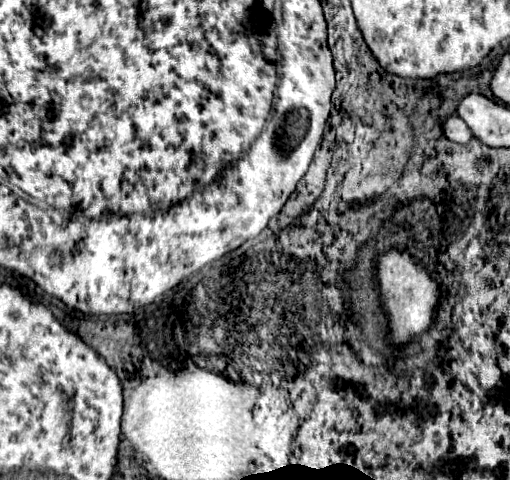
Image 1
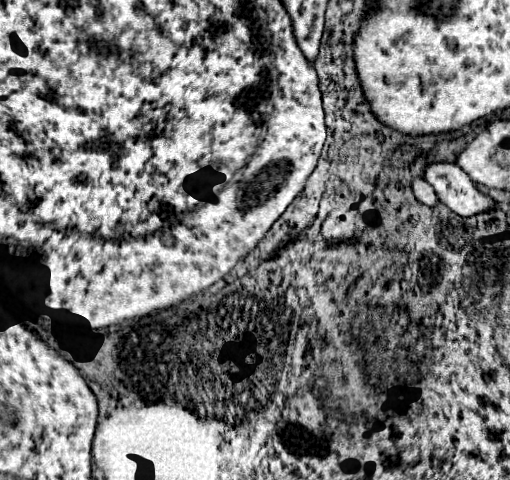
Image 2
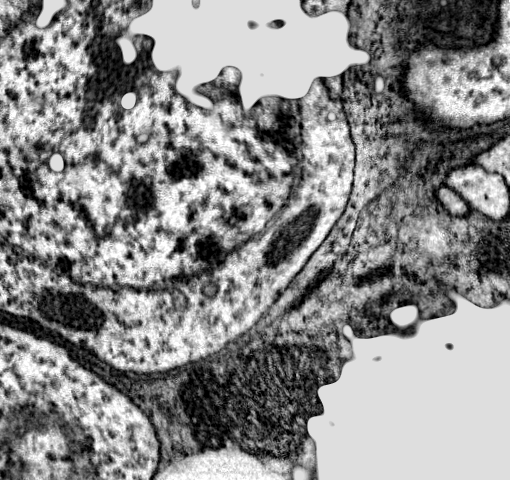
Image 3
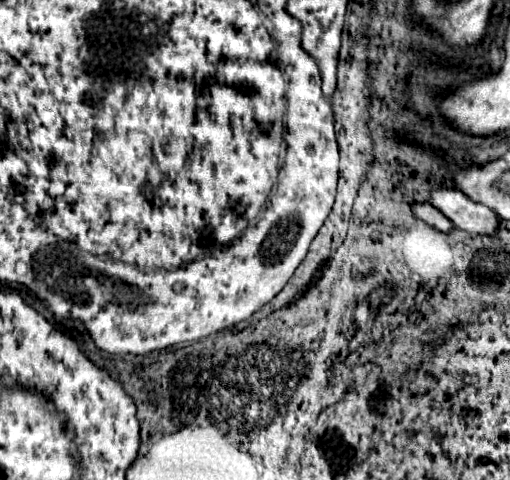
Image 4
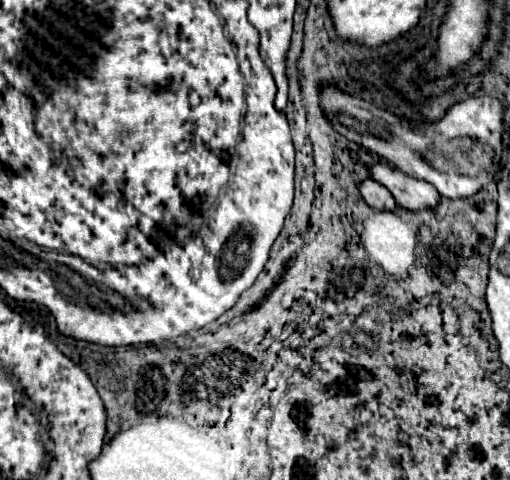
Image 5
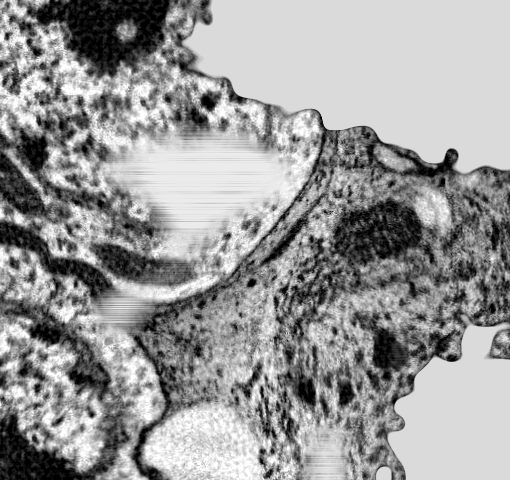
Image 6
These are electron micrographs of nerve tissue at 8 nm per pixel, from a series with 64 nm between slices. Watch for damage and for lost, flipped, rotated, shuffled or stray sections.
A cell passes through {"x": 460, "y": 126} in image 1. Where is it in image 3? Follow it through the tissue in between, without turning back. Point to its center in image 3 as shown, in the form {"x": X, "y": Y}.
{"x": 450, "y": 200}

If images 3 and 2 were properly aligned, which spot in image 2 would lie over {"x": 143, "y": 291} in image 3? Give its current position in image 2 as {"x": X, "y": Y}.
{"x": 101, "y": 236}

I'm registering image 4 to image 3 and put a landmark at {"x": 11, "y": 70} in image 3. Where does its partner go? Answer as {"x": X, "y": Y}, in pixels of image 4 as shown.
{"x": 3, "y": 32}

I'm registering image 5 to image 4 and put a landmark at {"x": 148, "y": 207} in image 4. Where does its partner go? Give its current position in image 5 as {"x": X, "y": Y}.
{"x": 98, "y": 205}

